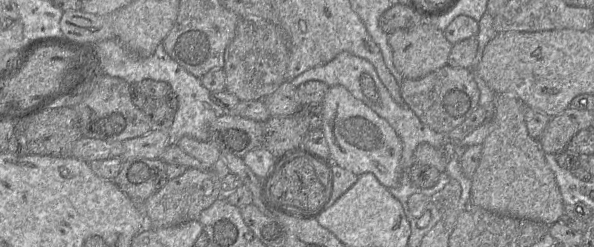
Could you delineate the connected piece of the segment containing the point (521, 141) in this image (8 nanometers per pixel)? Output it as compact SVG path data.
M495 95L490 133L482 143L479 165L471 178L470 200L471 204L495 214L552 225L563 215L564 203L555 176L545 160L545 152L538 140L528 134L524 108L525 105L514 95Z

